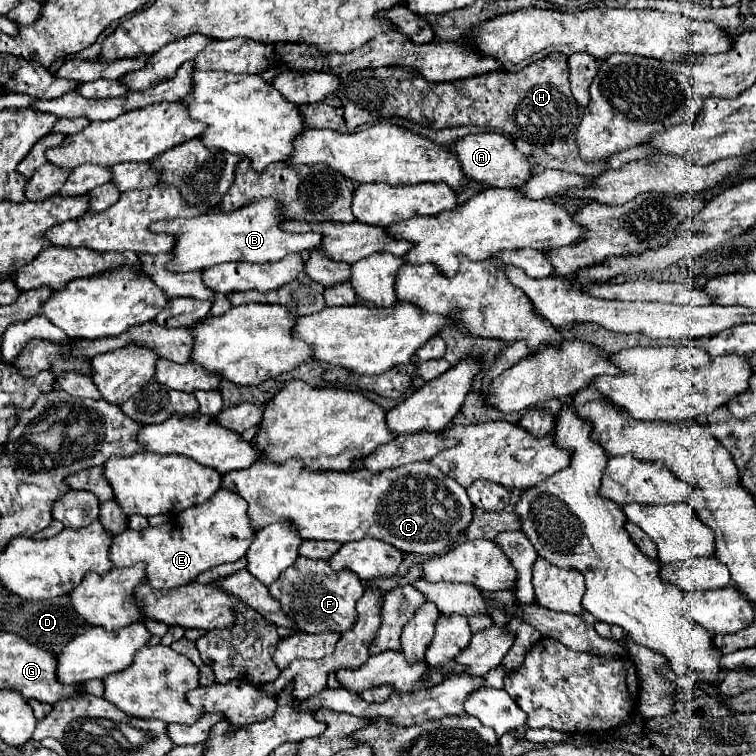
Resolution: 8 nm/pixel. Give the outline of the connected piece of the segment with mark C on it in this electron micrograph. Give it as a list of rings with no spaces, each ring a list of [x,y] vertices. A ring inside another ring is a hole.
[[[296,460],[282,464],[254,462],[250,468],[224,474],[222,488],[248,502],[248,518],[256,532],[276,522],[290,522],[302,540],[336,540],[344,544],[370,536],[402,552],[430,556],[456,546],[474,512],[466,488],[440,474],[428,460],[384,470],[384,474],[368,474],[364,468],[356,470],[356,474],[308,472]]]

